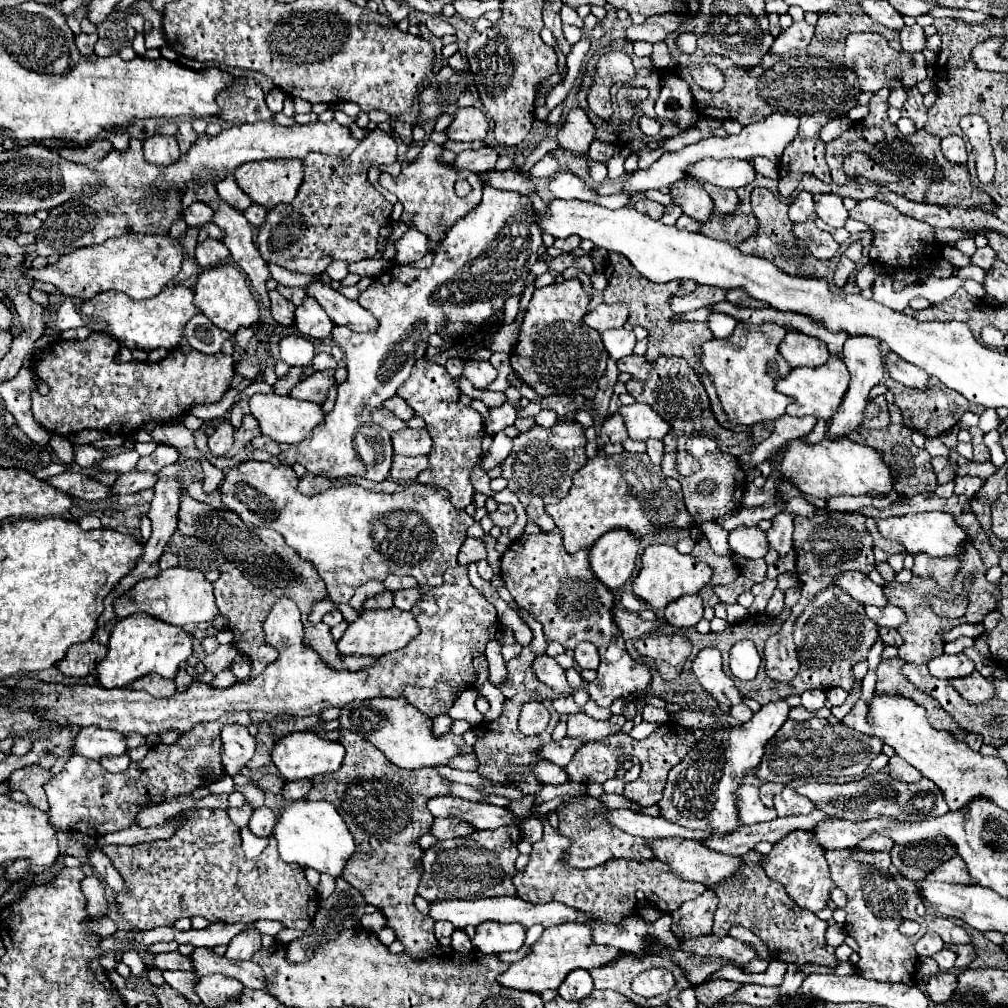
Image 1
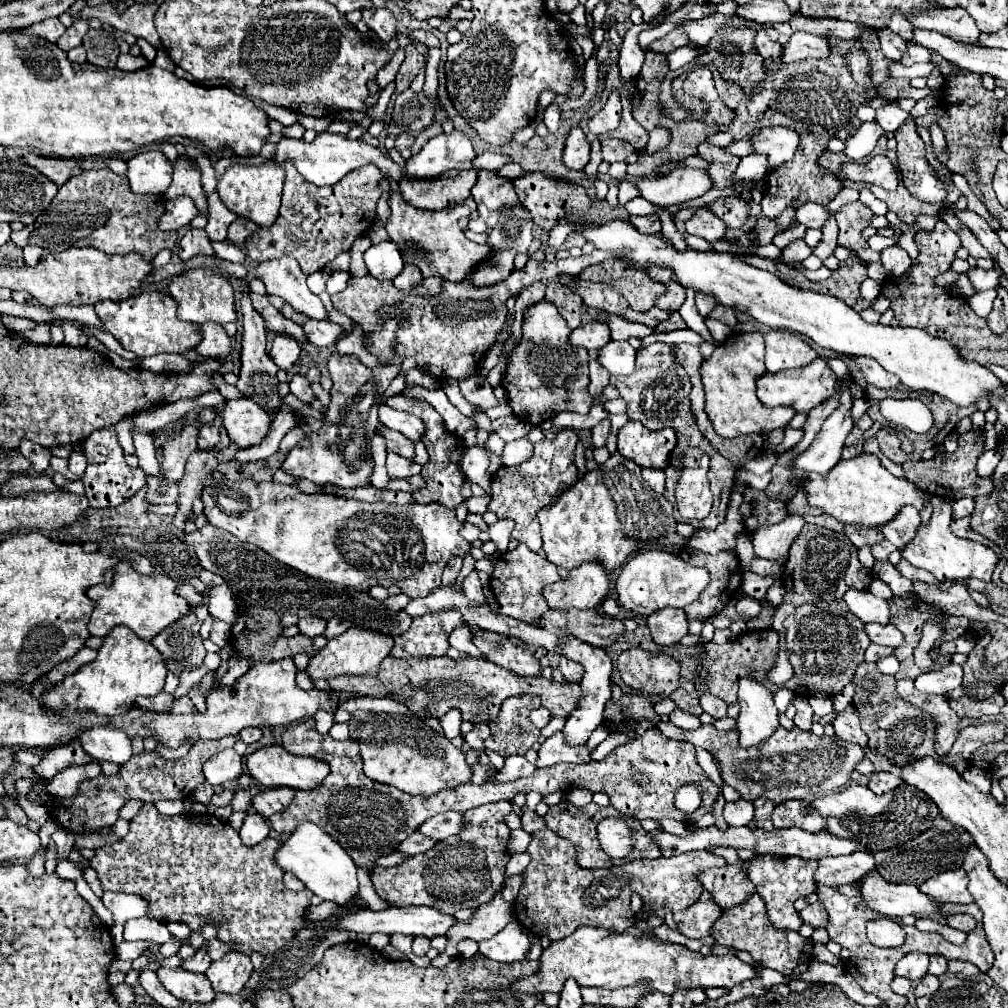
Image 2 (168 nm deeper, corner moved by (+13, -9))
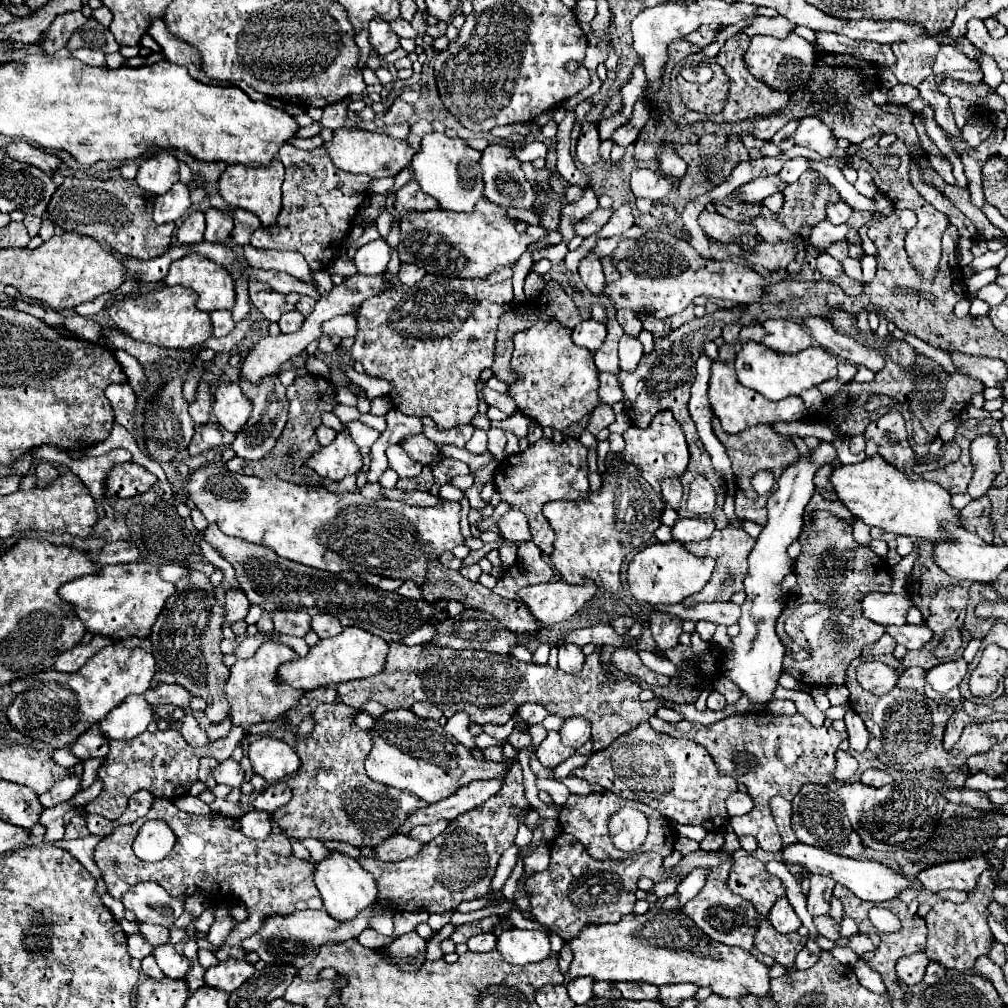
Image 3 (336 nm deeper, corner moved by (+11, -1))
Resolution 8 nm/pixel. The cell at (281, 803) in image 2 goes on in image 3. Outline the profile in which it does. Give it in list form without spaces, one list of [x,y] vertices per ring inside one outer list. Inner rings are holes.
[[[277,782],[277,784],[271,784],[267,790],[263,790],[261,794],[257,794],[257,798],[253,800],[253,806],[255,810],[273,814],[281,806],[285,806],[289,800],[291,800],[289,786],[285,782]]]

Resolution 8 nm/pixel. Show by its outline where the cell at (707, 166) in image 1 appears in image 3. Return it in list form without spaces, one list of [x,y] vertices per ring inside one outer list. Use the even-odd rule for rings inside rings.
[[[635,170],[631,174],[631,192],[635,198],[649,198],[649,200],[663,200],[673,190],[669,178],[653,170]]]

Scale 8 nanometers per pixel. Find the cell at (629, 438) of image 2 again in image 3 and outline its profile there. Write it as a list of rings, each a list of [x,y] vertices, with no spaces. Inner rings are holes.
[[[669,410],[657,412],[653,422],[643,430],[637,426],[631,426],[623,434],[623,438],[625,438],[625,450],[621,452],[623,454],[621,460],[627,464],[635,464],[639,468],[639,474],[651,484],[655,492],[661,492],[661,480],[685,474],[689,464],[689,450],[687,450],[687,442],[681,432],[681,426]]]

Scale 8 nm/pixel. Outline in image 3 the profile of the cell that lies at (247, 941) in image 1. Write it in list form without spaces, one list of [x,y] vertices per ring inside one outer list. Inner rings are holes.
[[[227,960],[205,972],[205,984],[223,992],[237,990],[247,978],[251,978],[255,968],[245,960]]]

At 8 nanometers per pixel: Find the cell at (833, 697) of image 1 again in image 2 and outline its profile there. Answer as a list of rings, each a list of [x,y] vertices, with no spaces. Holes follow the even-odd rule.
[[[813,694],[809,698],[809,704],[817,716],[825,716],[833,712],[833,700],[827,694]]]

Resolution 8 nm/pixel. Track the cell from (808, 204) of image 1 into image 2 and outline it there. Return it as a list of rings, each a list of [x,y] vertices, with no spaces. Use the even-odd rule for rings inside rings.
[[[805,202],[795,210],[795,220],[805,224],[807,228],[821,228],[823,220],[825,220],[825,206]]]

